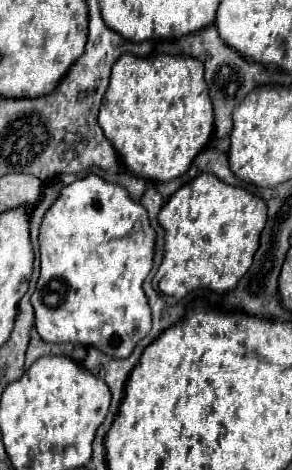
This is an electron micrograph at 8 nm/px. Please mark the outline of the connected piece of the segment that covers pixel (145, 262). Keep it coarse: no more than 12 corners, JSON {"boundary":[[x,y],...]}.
{"boundary":[[87,175],[39,227],[47,343],[129,357],[151,331],[147,211]]}

